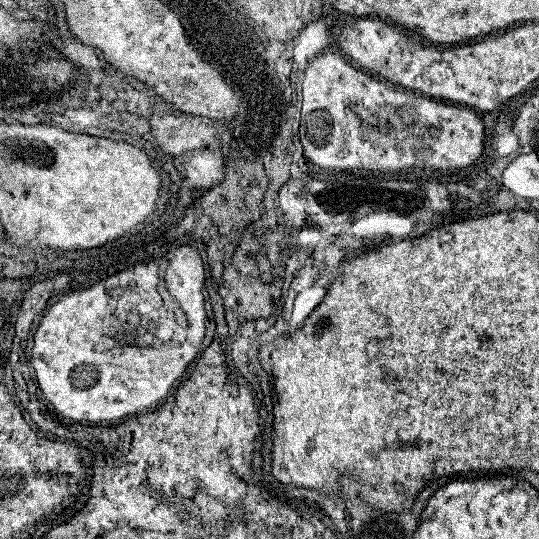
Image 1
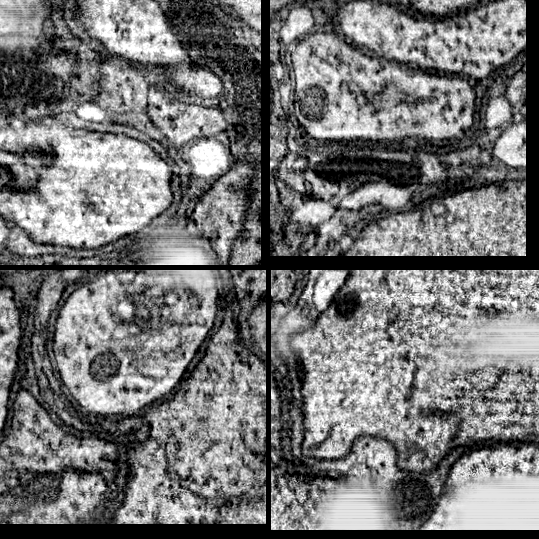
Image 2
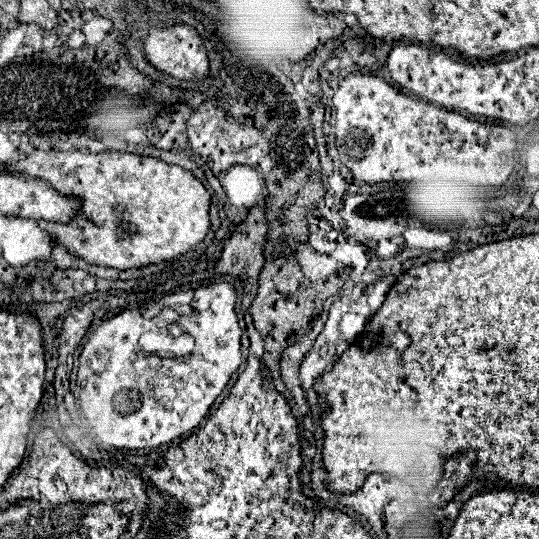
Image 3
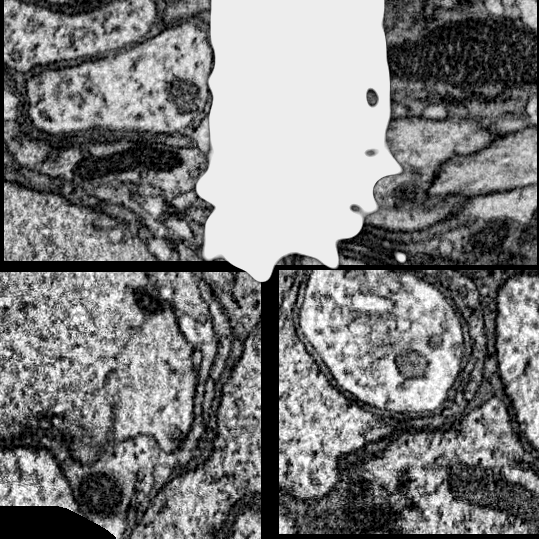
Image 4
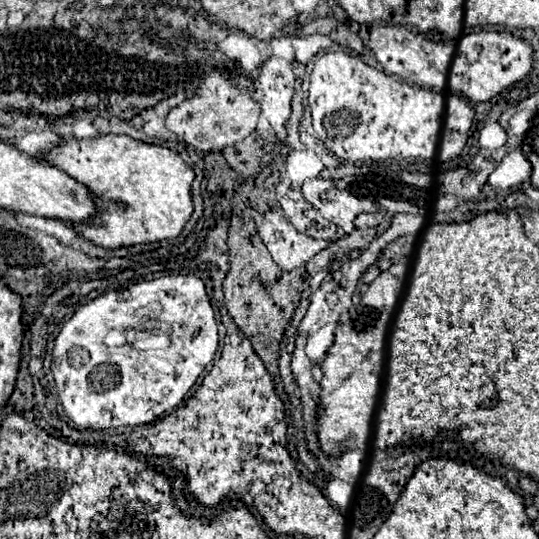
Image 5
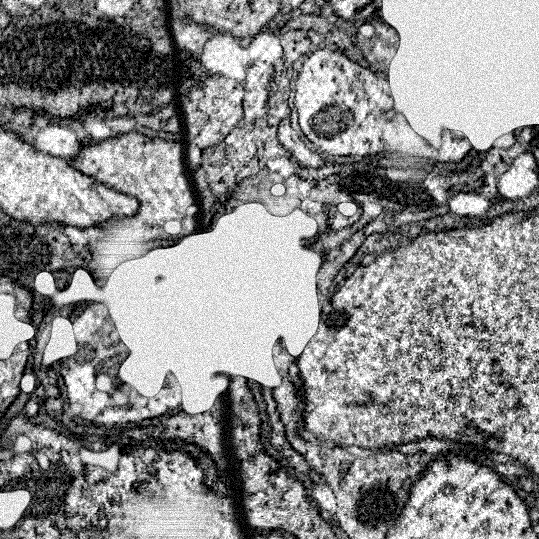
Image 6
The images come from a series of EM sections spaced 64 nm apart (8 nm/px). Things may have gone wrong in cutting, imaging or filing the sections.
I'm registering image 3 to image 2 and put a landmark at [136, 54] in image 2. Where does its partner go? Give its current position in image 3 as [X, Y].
[175, 79]

